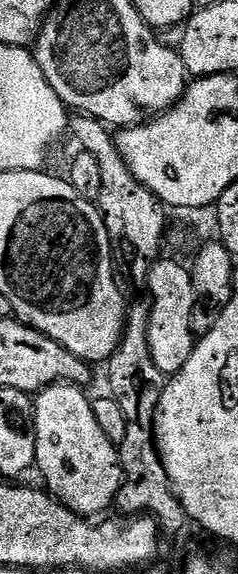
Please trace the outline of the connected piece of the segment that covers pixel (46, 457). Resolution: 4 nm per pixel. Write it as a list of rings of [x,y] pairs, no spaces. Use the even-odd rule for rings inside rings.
[[[57,384],[35,395],[37,452],[34,466],[44,477],[47,493],[57,502],[75,514],[93,516],[110,509],[119,499],[124,469],[120,466],[119,449],[106,440],[98,420],[94,420],[92,398],[84,393],[79,386]]]

